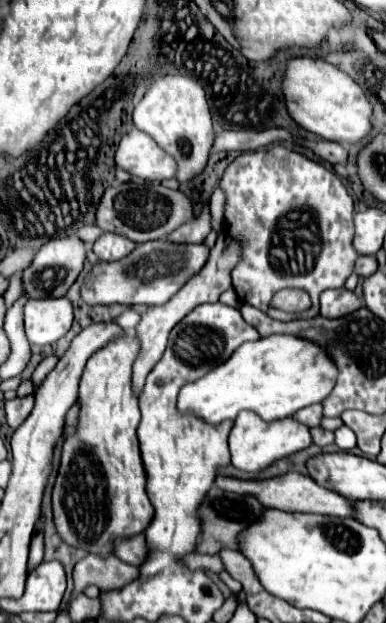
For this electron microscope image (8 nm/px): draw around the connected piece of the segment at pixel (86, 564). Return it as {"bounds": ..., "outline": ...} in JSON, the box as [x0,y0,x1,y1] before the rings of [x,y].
{"bounds":[74,555,138,595],"outline":[[[86,555],[74,567],[74,595],[84,593],[88,585],[96,585],[100,591],[114,591],[136,579],[138,567],[122,563],[114,555],[100,559],[98,555]]]}

